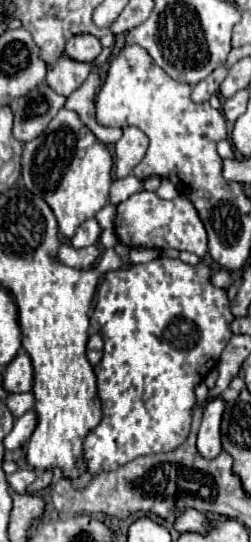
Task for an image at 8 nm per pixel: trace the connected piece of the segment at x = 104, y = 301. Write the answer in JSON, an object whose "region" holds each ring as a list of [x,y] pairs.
{"region":[[[156,258],[148,264],[134,264],[126,270],[118,270],[118,272],[108,272],[104,274],[102,282],[100,282],[100,288],[98,288],[98,298],[96,298],[96,306],[94,306],[94,312],[92,312],[92,318],[90,318],[90,326],[94,332],[98,332],[104,340],[104,354],[102,354],[102,360],[96,364],[94,368],[94,374],[96,374],[96,386],[98,386],[98,396],[100,396],[100,402],[102,402],[102,422],[86,436],[84,440],[84,458],[86,458],[86,464],[88,464],[88,472],[82,474],[78,480],[72,482],[74,488],[84,488],[90,478],[98,472],[108,472],[108,470],[116,470],[128,462],[132,462],[134,458],[138,456],[146,456],[146,454],[158,454],[158,452],[172,452],[176,446],[180,446],[186,438],[188,438],[188,432],[190,432],[190,424],[192,424],[192,412],[194,412],[194,406],[196,406],[196,396],[194,396],[194,386],[198,382],[204,380],[204,376],[214,368],[214,364],[218,364],[218,358],[224,350],[224,346],[228,344],[228,340],[232,338],[232,332],[228,328],[228,324],[234,320],[232,312],[230,312],[230,304],[228,304],[228,296],[226,296],[226,290],[222,288],[216,288],[212,282],[210,282],[210,276],[212,276],[212,270],[200,262],[198,266],[190,266],[190,264],[184,264],[182,260],[172,260],[172,258]]]}

